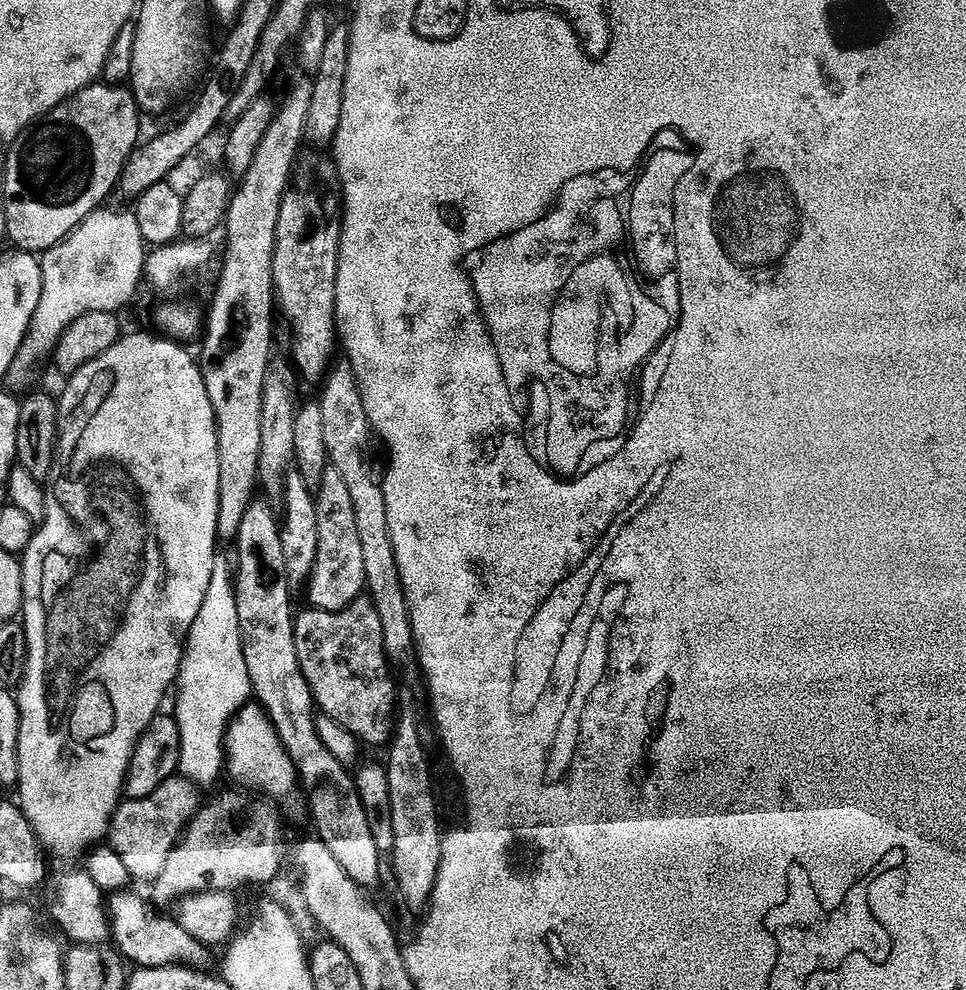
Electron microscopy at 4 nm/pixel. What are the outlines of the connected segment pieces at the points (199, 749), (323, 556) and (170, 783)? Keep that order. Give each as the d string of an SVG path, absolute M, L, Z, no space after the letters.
M218 552L214 560L214 572L211 574L210 587L203 599L202 609L195 618L194 626L188 632L185 643L184 657L180 663L180 673L177 676L176 709L174 715L179 726L180 754L177 769L179 773L191 783L212 784L223 773L226 756L227 729L233 717L245 704L249 703L253 695L249 671L246 667L245 654L242 652L241 624L238 622L238 608L235 595L235 585L232 579L230 560L224 553Z
M331 466L326 468L315 497L318 514L318 556L306 580L308 600L312 603L309 605L321 612L340 612L361 599L366 588L366 562L362 562L362 545L354 519L354 505L342 474L338 474L338 470Z
M173 778L167 780L156 791L154 803L160 811L161 824L160 829L152 837L148 837L148 806L150 806L148 800L125 799L113 812L110 819L110 836L112 832L110 846L126 866L129 877L136 879L137 876L140 880L152 882L160 874L167 860L169 849L176 844L185 827L186 818L191 817L197 809L195 790L197 789L191 783L180 778Z

